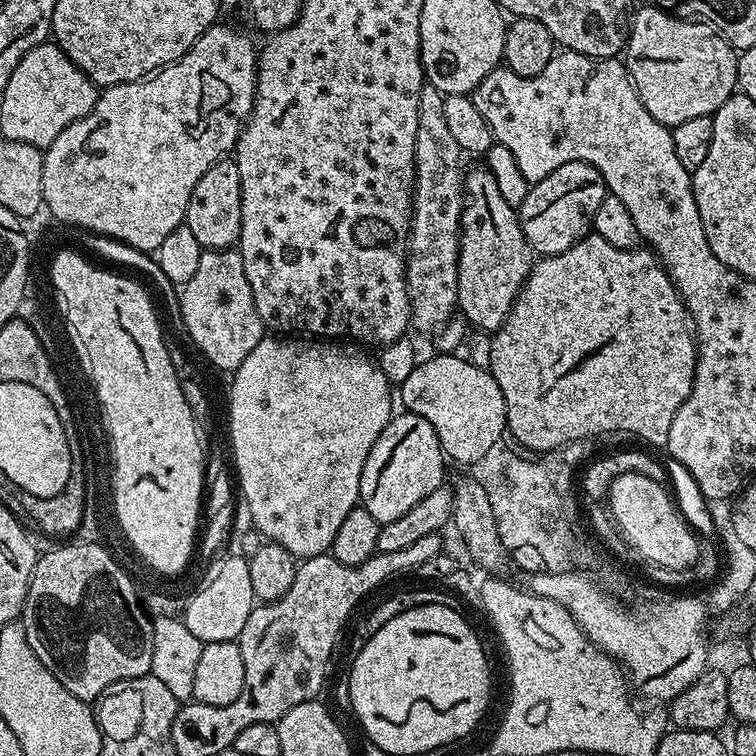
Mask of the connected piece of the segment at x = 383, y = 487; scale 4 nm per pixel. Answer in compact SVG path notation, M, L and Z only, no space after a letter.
M404 410L401 413L401 416L400 413L393 415L386 430L378 434L378 442L374 442L366 466L362 466L360 504L370 510L380 524L402 518L410 506L422 502L426 494L434 494L434 490L445 483L446 457L438 442L438 434L434 434L434 426L413 412Z

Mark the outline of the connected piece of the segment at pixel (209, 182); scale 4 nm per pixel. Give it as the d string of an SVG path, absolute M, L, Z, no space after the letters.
M225 158L214 162L202 178L198 178L198 186L194 186L194 194L190 194L190 202L186 206L184 222L204 250L214 248L236 248L240 242L242 230L242 177L238 175L235 159Z

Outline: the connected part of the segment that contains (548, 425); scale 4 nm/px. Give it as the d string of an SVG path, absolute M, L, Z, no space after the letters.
M589 234L581 238L577 244L570 246L570 250L562 250L562 254L554 254L537 259L532 265L530 274L526 278L526 282L522 286L522 290L516 295L514 306L510 310L510 314L506 318L506 322L502 322L502 326L496 332L491 333L490 339L490 362L487 369L492 373L494 382L498 382L498 386L502 386L502 398L506 398L506 414L508 415L508 432L518 443L524 448L529 448L529 453L543 454L561 448L566 442L574 442L575 440L586 440L589 438L600 438L609 432L626 432L629 437L645 440L648 444L667 445L668 435L670 434L670 422L674 422L674 414L678 414L678 406L682 406L682 402L686 402L686 398L690 394L690 390L694 386L694 374L696 373L696 338L693 329L690 327L690 317L687 308L684 306L684 300L676 292L676 287L672 284L668 272L657 258L655 252L647 246L637 246L635 248L619 248L618 246L610 246L610 242L606 242L606 238L595 234Z

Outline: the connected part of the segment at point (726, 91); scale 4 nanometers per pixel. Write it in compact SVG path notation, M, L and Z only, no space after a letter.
M661 8L635 9L630 20L626 45L626 67L632 84L658 122L668 128L689 118L711 116L736 91L738 52L711 24L679 20Z

